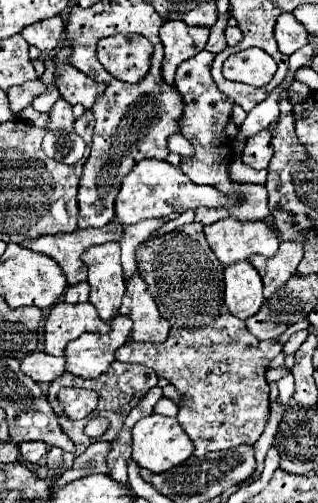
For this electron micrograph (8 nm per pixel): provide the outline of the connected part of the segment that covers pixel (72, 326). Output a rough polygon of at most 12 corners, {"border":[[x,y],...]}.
{"border":[[92,303],[52,307],[44,351],[64,355],[82,333],[108,333]]}

